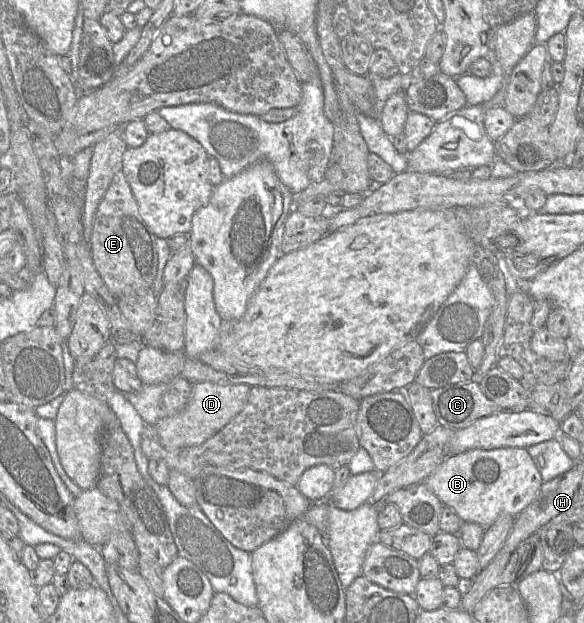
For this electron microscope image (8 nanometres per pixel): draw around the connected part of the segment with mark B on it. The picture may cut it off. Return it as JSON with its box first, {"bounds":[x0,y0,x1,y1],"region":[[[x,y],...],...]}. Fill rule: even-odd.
{"bounds":[424,448,542,527],"region":[[[526,448],[472,449],[449,456],[424,481],[464,522],[489,527],[501,514],[519,515],[537,496],[542,476]]]}

